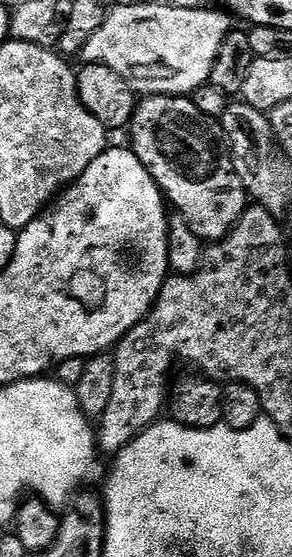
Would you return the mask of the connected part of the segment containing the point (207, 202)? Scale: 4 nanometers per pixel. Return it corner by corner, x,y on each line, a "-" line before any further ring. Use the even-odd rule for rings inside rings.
139,106
133,111
133,115
139,115
139,119
132,119
127,127
127,132
129,131
130,137
133,138
131,150
137,154
139,161
143,161
147,173
151,173
151,177
161,188
162,195
171,204
172,210
183,216
187,225
191,225
191,233
195,233
202,241
224,239
230,229
241,220
241,214
245,212
247,206
245,182
241,179
238,164
231,161
227,165
227,171
219,173
217,177
207,177
201,185
195,185
193,181
181,183
181,181
169,177
169,163
161,157
161,153
157,151
157,145
155,145
155,125
161,119
151,117
151,113
143,113

